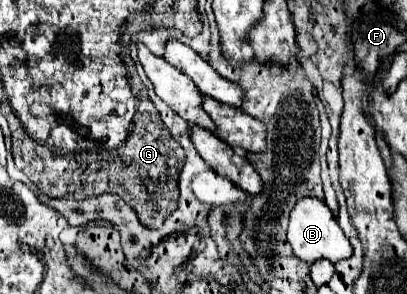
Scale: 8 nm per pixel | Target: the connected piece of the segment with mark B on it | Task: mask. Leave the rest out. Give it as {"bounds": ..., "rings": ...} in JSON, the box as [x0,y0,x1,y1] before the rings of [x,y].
{"bounds":[287,197,353,263],"rings":[[[301,197],[295,207],[291,209],[289,217],[289,229],[287,229],[287,241],[293,247],[293,253],[305,261],[305,263],[315,263],[317,259],[329,259],[331,263],[337,263],[353,253],[349,239],[345,237],[343,229],[331,215],[331,209],[317,197]]]}

